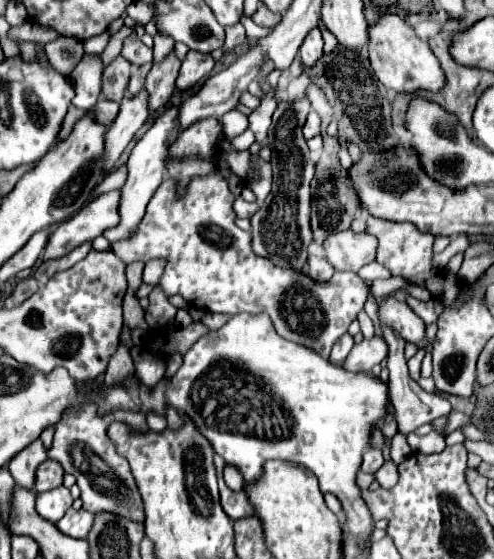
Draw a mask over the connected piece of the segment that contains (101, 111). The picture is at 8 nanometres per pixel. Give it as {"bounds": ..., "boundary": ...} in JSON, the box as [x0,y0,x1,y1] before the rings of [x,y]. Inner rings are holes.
{"bounds":[85,100,119,126],"boundary":[[[99,100],[99,104],[95,104],[95,108],[87,110],[85,114],[93,114],[95,120],[103,126],[111,126],[119,114],[119,104],[117,102],[109,102],[109,100]]]}

